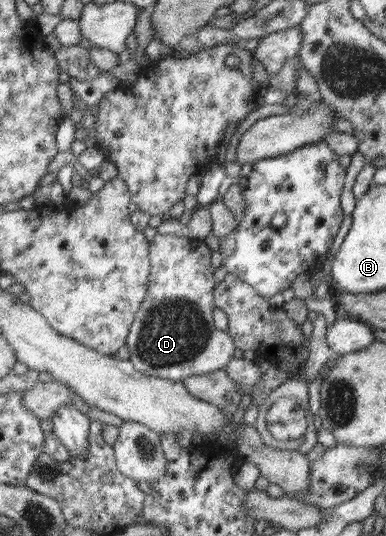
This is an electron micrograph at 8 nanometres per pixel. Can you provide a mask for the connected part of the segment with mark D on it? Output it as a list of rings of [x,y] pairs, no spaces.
[[[157,233],[150,243],[150,275],[147,294],[134,314],[126,345],[129,361],[133,367],[147,376],[166,378],[182,382],[194,375],[205,375],[225,369],[234,358],[235,344],[227,332],[215,327],[213,319],[215,277],[211,270],[210,258],[213,250],[203,239],[190,239],[174,234]]]

